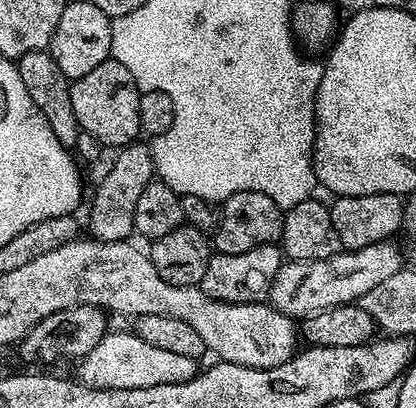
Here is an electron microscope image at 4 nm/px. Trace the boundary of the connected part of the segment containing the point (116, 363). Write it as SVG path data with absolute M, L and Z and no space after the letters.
M111 331L97 344L88 355L81 357L82 376L81 383L88 388L143 388L144 386L164 386L168 382L188 382L200 371L199 361L184 358L184 354L172 354L168 350L160 350L156 346L148 346L144 338L134 335L133 331Z

